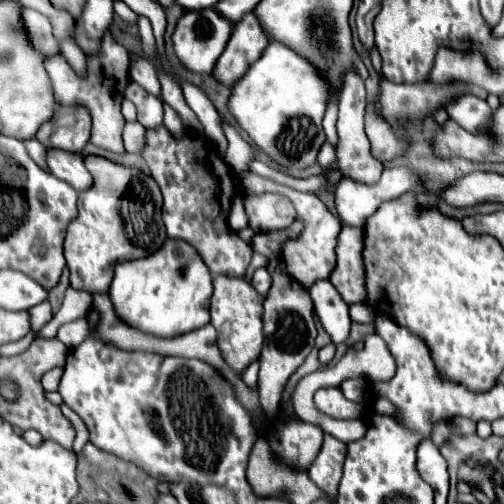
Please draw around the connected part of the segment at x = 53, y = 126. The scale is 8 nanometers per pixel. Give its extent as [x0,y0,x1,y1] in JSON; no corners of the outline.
[36,107,92,153]

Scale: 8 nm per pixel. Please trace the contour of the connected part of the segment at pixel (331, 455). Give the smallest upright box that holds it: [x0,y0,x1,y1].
[308,435,346,499]

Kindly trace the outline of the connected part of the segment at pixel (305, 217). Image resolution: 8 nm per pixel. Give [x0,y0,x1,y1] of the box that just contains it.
[240,173,340,287]

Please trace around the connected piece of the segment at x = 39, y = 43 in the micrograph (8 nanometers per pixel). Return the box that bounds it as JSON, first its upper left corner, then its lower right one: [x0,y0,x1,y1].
[24,11,60,55]

